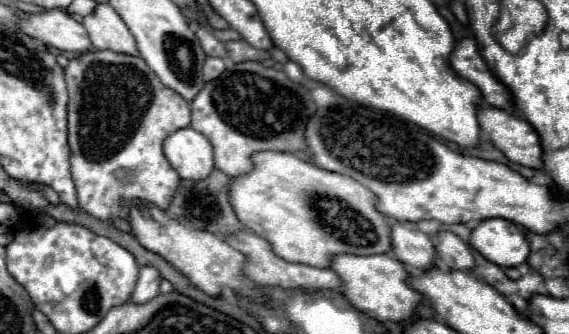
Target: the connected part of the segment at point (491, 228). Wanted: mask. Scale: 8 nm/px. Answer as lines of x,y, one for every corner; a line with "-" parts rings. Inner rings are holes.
484,219
472,229
470,245
500,267
518,267
528,259
530,245
520,227
508,219

